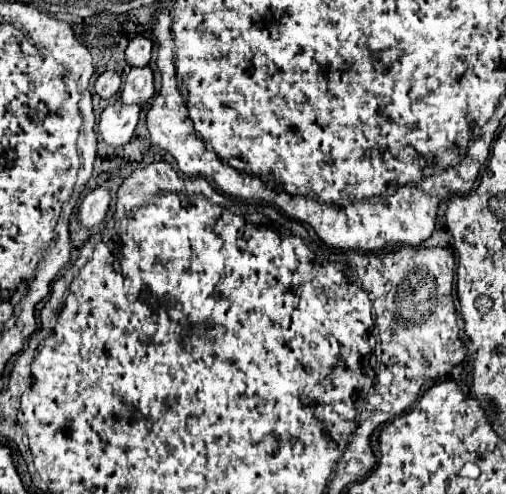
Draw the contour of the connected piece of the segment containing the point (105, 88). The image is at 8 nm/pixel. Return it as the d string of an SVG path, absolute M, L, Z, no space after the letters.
M103 72L95 82L95 92L101 98L111 98L119 92L119 86L121 86L121 76L117 72Z

